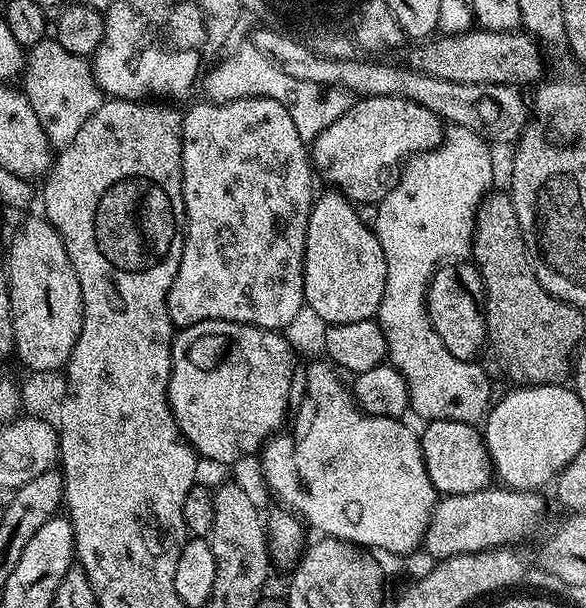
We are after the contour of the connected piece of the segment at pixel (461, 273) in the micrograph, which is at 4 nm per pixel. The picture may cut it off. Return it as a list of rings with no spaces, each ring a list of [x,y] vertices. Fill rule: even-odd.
[[[449,260],[438,266],[437,271],[429,279],[429,291],[425,293],[425,307],[433,330],[439,332],[439,340],[443,340],[443,348],[464,362],[472,362],[482,353],[487,342],[485,332],[485,285],[481,283],[481,273],[469,260]]]

